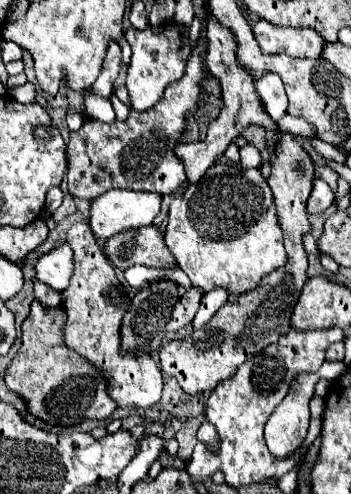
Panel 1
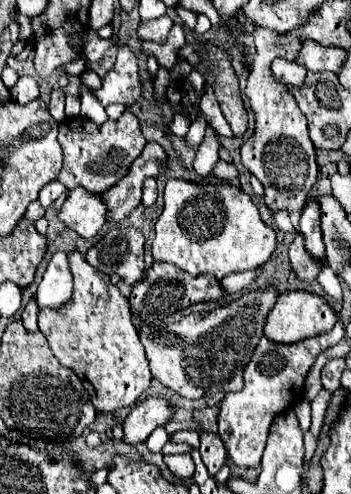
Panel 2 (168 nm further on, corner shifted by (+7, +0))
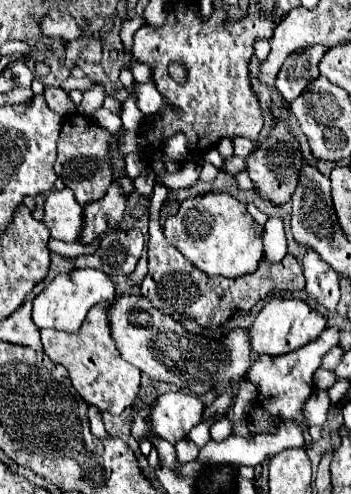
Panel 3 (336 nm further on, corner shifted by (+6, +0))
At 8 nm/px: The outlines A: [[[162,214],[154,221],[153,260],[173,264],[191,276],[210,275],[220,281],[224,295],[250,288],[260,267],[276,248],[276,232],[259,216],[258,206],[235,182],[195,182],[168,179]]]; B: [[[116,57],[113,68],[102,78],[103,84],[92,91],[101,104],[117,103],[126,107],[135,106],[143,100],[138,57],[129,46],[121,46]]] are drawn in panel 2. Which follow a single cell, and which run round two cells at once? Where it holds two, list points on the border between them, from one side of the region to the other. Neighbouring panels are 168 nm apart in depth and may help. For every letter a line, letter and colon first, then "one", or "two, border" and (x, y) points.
A: two, border (259, 269), (233, 272), (226, 275), (220, 281)
B: one

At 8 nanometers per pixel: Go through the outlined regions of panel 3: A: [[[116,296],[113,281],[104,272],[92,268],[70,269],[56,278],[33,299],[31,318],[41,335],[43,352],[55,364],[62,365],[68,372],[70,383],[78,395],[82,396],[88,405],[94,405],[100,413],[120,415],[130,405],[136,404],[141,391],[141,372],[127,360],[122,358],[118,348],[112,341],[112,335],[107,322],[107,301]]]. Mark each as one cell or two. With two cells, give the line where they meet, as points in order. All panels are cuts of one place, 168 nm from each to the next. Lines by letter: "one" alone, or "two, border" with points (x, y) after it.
A: two, border (106, 302), (93, 305), (75, 332), (50, 328), (43, 328), (40, 331)

